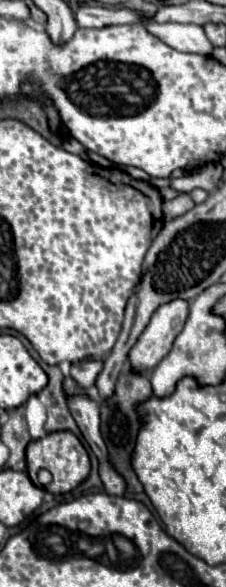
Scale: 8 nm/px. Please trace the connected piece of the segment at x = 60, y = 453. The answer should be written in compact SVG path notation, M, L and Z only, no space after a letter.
M68 430L62 432L50 432L40 440L32 440L28 444L26 450L26 462L28 462L28 476L32 478L34 484L38 484L36 476L38 470L48 470L52 474L52 482L46 486L48 492L52 494L64 494L70 492L72 488L76 488L80 482L86 480L86 476L90 474L90 460L88 460L88 452L82 446L82 442Z

